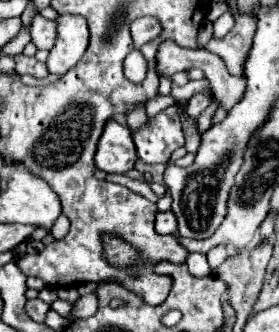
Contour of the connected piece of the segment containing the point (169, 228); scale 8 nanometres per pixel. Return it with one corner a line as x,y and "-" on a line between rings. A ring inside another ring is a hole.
172,212
156,214
156,232
158,234
176,234
176,216

